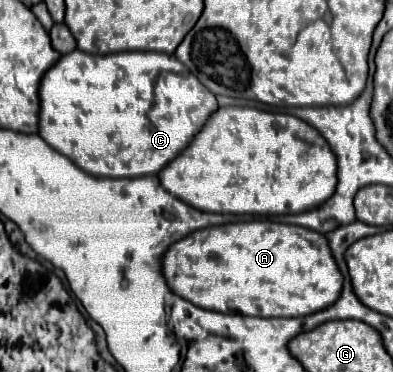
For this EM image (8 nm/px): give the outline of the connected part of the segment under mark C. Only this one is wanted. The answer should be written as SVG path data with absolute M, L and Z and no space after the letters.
M80 49L72 51L70 55L62 55L60 61L50 67L42 81L40 81L40 137L58 153L66 155L70 161L74 161L80 169L94 177L140 177L140 175L150 175L162 171L170 161L174 161L194 139L194 135L200 133L200 129L206 125L210 115L218 109L216 95L208 91L188 69L182 65L176 55L168 53L112 53L112 55L92 55L84 53Z

